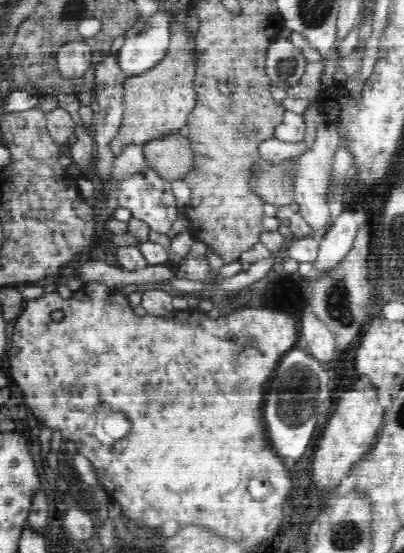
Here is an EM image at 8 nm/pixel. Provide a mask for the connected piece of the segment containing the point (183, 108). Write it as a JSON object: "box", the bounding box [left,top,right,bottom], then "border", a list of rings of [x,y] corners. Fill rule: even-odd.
{"box":[109,21,197,155],"border":[[[177,21],[170,22],[170,34],[171,42],[164,59],[147,72],[128,77],[123,83],[125,112],[121,128],[114,137],[114,140],[109,144],[111,151],[116,155],[119,155],[124,149],[124,146],[128,144],[144,146],[148,141],[155,138],[166,137],[170,133],[178,132],[179,129],[186,126],[188,116],[196,107],[197,94],[194,88],[197,60],[195,34],[190,33],[184,24]]]}

